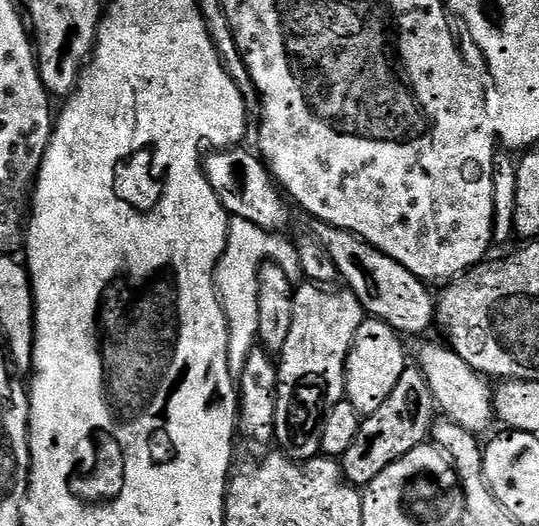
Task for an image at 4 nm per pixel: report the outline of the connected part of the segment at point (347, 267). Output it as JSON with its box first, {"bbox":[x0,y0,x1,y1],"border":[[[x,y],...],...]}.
{"bbox":[320,225,437,336],"border":[[[326,225],[320,229],[320,240],[327,252],[331,252],[331,260],[335,260],[340,281],[361,301],[361,307],[368,317],[385,322],[402,336],[421,334],[429,325],[434,325],[437,317],[435,294],[429,291],[432,289],[422,279],[350,230],[337,230],[334,226]]]}

